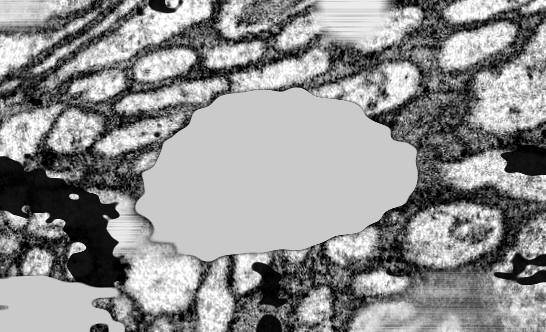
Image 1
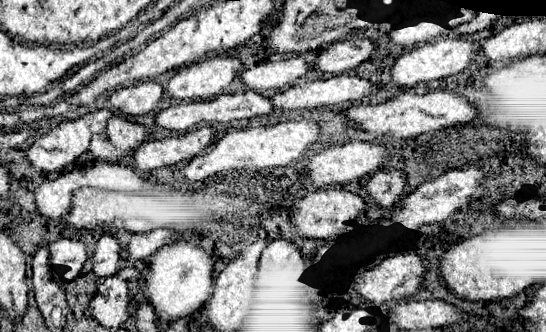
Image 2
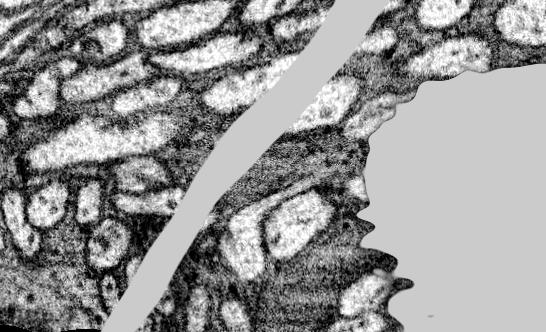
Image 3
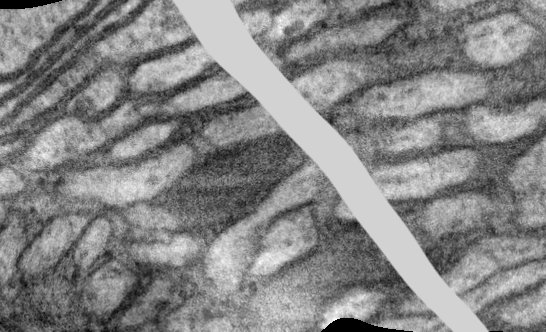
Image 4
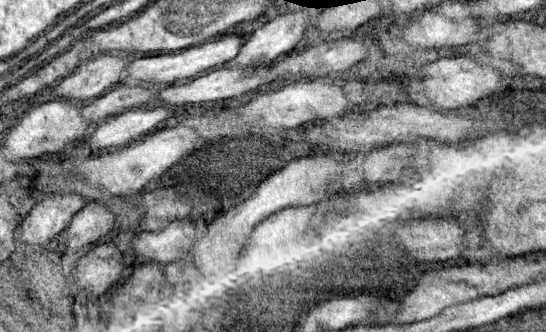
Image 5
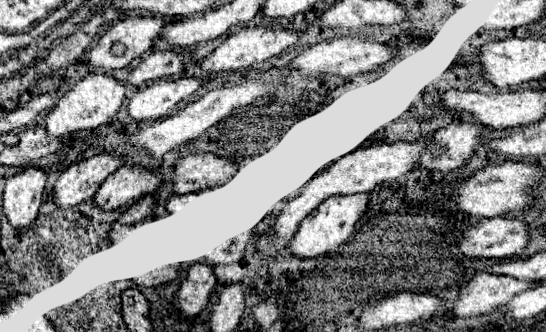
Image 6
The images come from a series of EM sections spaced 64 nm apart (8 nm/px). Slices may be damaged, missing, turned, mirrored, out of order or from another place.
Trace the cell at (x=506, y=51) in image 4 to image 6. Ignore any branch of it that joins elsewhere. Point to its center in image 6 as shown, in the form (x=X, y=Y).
(x=506, y=64)

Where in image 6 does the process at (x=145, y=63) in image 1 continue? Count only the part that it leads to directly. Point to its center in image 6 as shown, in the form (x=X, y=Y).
(x=180, y=36)

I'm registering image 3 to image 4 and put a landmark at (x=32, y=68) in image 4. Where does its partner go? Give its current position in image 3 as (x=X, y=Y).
(x=39, y=3)

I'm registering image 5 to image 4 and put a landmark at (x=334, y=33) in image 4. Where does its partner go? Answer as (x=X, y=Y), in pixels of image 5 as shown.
(x=297, y=63)

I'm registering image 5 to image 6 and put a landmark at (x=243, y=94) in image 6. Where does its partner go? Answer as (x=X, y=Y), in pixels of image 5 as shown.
(x=222, y=124)

